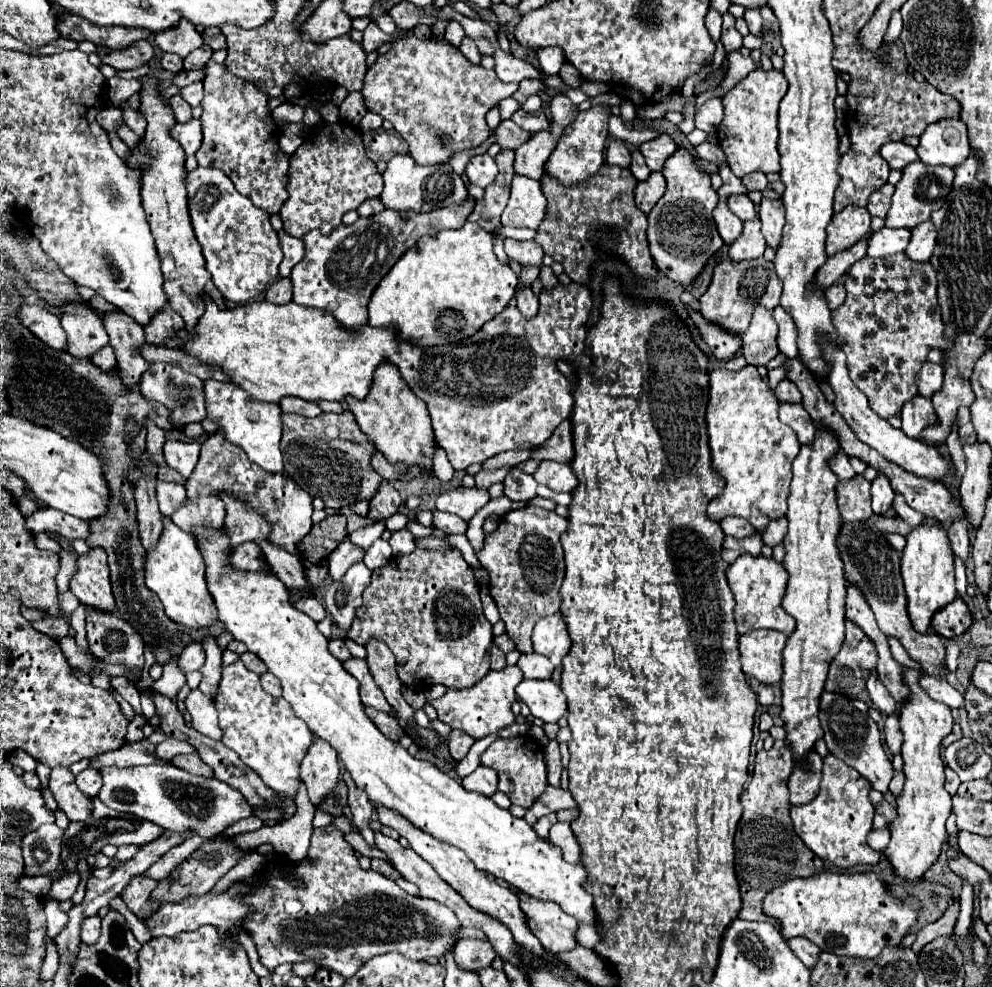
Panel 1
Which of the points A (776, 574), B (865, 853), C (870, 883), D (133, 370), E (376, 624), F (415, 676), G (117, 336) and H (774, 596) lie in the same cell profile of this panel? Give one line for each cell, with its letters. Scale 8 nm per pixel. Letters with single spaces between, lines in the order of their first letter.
A H
B
C
D G
E F

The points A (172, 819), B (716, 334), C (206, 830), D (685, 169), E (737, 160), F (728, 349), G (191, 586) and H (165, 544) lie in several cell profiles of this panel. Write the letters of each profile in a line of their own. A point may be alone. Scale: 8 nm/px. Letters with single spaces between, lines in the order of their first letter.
A C
B F
D
E
G H

